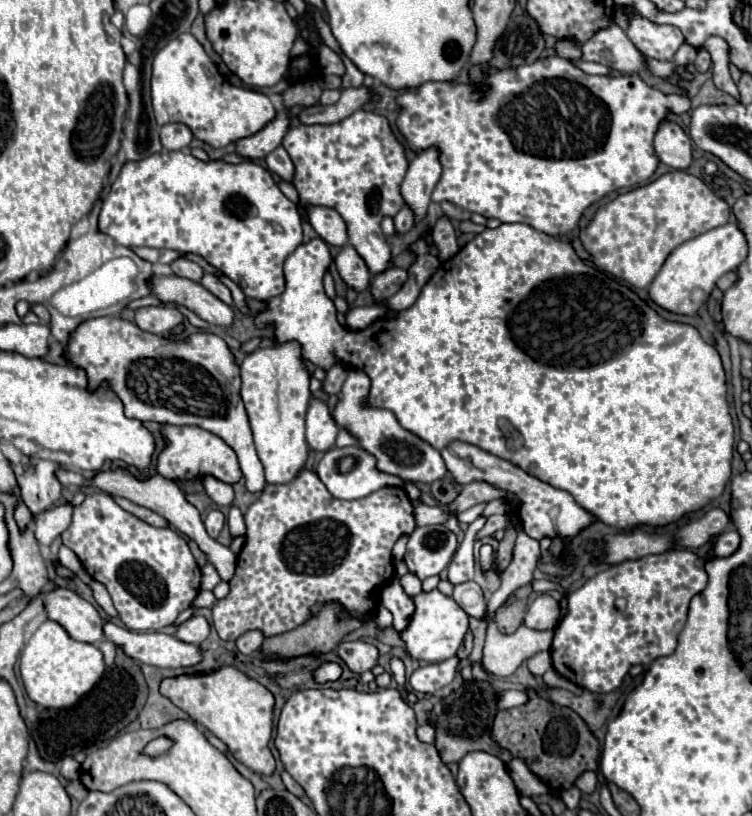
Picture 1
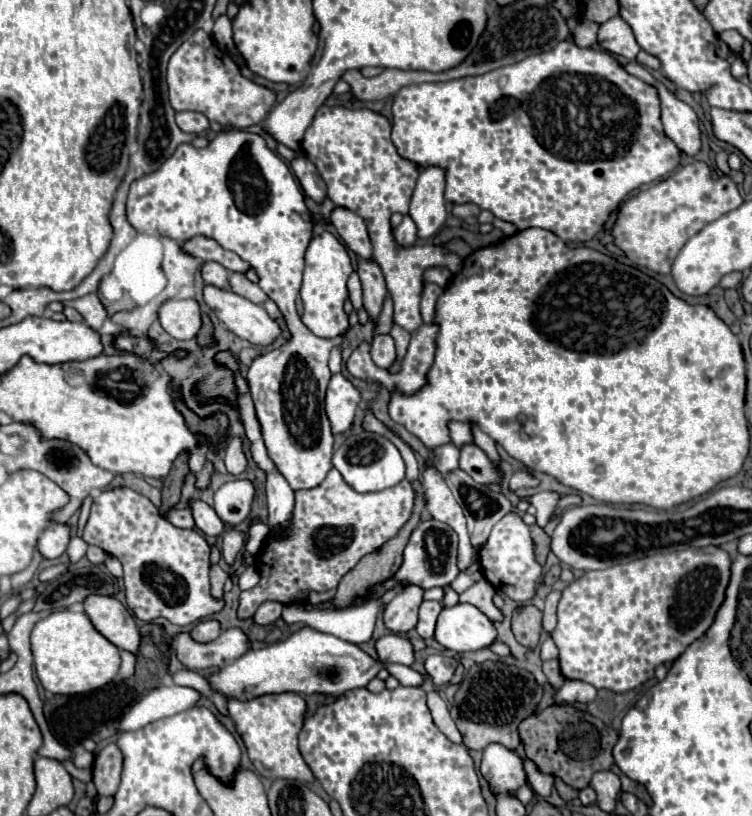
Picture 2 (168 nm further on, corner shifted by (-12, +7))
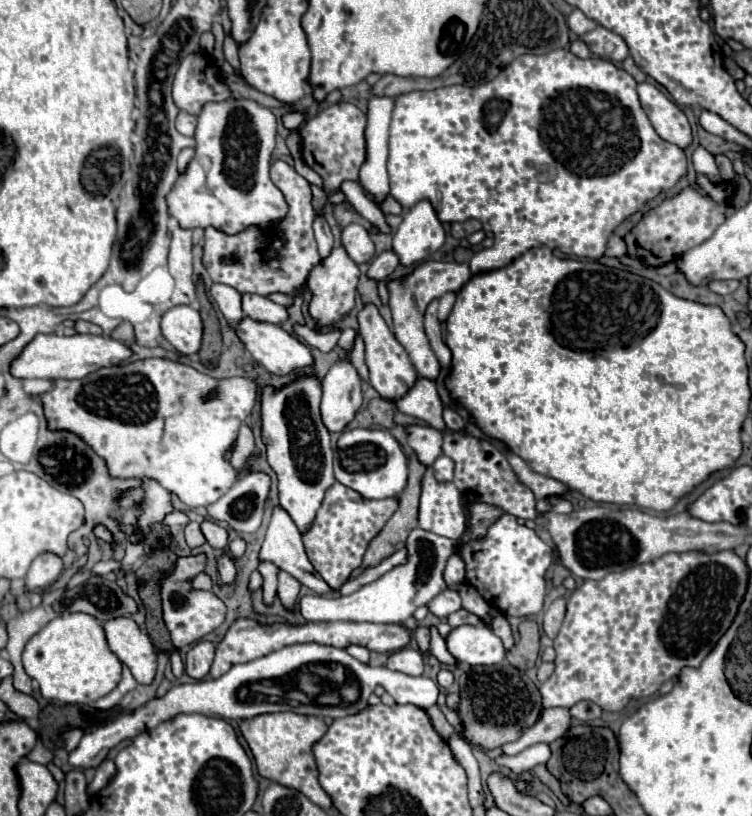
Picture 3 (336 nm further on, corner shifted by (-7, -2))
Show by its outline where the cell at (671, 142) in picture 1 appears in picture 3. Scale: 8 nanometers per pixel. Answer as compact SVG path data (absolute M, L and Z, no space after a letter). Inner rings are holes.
M649 82L639 84L637 94L655 132L663 140L677 144L679 148L687 148L691 144L691 126L681 108Z

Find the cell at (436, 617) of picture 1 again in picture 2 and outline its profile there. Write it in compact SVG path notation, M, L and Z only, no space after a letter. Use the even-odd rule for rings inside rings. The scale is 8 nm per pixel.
M458 603L454 607L442 607L434 639L450 651L466 653L492 645L496 629L480 609L468 603Z

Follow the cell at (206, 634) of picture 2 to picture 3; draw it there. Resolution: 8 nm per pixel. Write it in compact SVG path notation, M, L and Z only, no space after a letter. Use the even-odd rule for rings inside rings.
M203 640L203 642L195 644L187 654L187 662L185 662L187 674L195 680L205 680L209 674L213 656L215 656L215 646L211 642Z

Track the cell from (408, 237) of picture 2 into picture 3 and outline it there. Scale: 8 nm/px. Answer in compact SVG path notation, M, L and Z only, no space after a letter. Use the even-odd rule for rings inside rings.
M391 250L383 252L371 262L371 266L367 270L367 278L375 280L375 282L383 282L393 274L393 270L397 266L399 266L399 258L395 256L395 252L391 252Z

